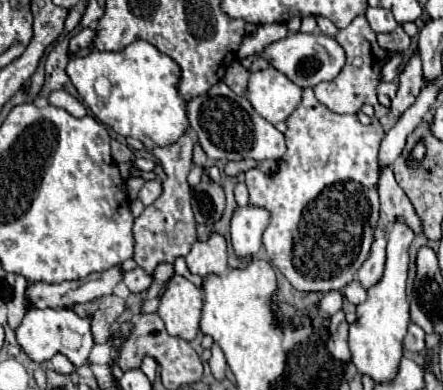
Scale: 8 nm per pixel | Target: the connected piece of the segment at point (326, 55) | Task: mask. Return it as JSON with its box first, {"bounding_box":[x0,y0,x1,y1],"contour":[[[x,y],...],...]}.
{"bounding_box":[262,33,346,87],"contour":[[[292,33],[280,41],[270,43],[264,47],[262,55],[268,59],[270,67],[276,67],[280,73],[288,75],[288,79],[292,79],[292,83],[298,87],[314,87],[322,81],[332,81],[346,61],[344,49],[332,37],[306,33]]]}

